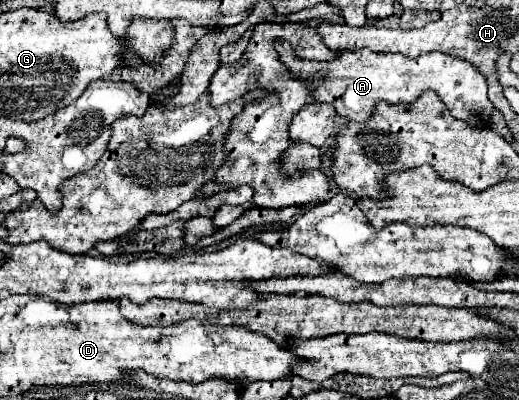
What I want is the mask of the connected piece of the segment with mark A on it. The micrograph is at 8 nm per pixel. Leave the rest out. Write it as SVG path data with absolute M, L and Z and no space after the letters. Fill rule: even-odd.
M286 43L278 45L278 53L282 63L290 69L294 77L308 81L308 85L314 87L314 95L310 95L310 101L332 103L336 113L350 121L370 119L376 103L380 101L392 105L400 105L400 103L410 105L422 95L422 91L434 91L446 103L446 107L456 119L466 121L472 127L488 125L488 119L494 111L494 105L488 101L488 93L486 93L488 91L486 77L480 71L476 71L474 65L464 63L462 59L450 57L440 51L410 59L400 53L392 55L392 53L374 53L370 49L362 49L362 51L340 53L340 59L330 63L298 59L292 53L292 47ZM318 77L326 77L326 79L320 85L316 85L314 81Z

